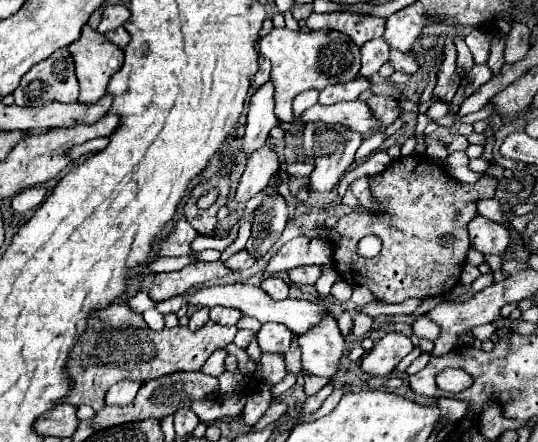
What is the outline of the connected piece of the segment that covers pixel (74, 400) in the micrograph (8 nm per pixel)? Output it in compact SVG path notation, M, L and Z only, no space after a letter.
M114 303L106 311L100 311L100 315L96 313L92 321L88 321L84 337L80 337L76 349L72 351L72 361L68 363L68 369L72 373L72 379L76 379L76 389L72 395L68 395L66 403L90 405L94 411L100 411L104 407L104 395L108 387L118 381L130 379L146 383L176 371L200 371L206 359L216 349L222 349L232 343L236 333L238 327L224 327L212 321L208 321L198 331L190 331L182 325L152 331L144 323L142 315L134 313L128 305Z

